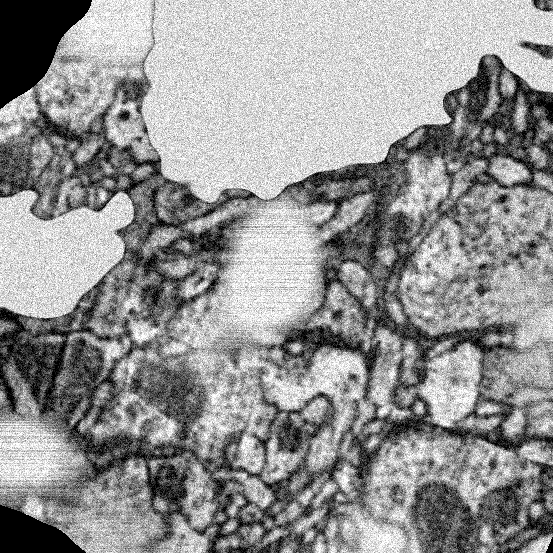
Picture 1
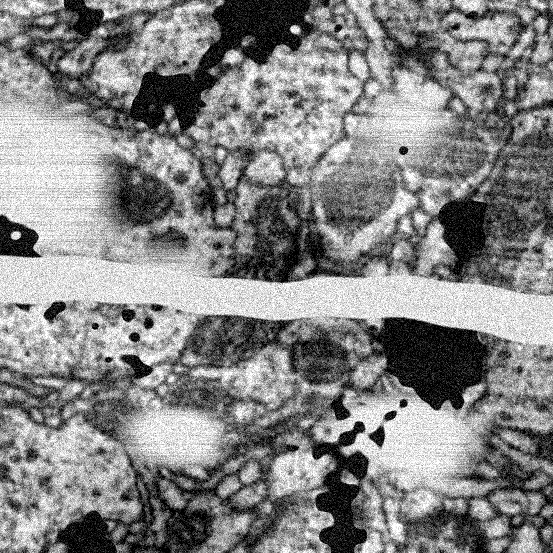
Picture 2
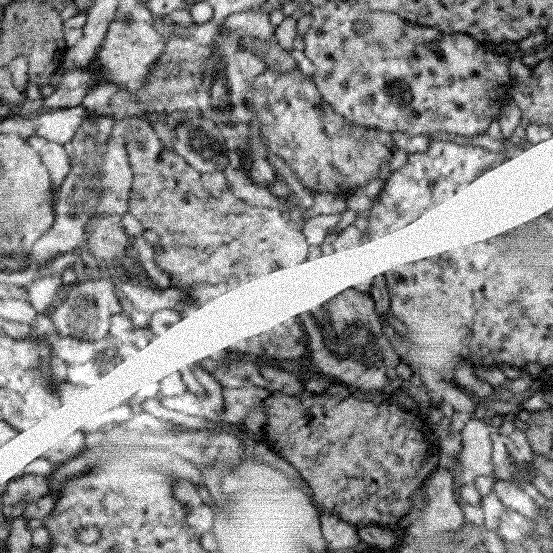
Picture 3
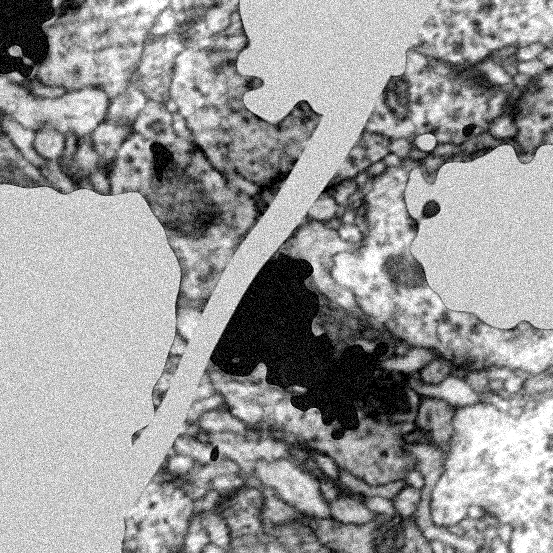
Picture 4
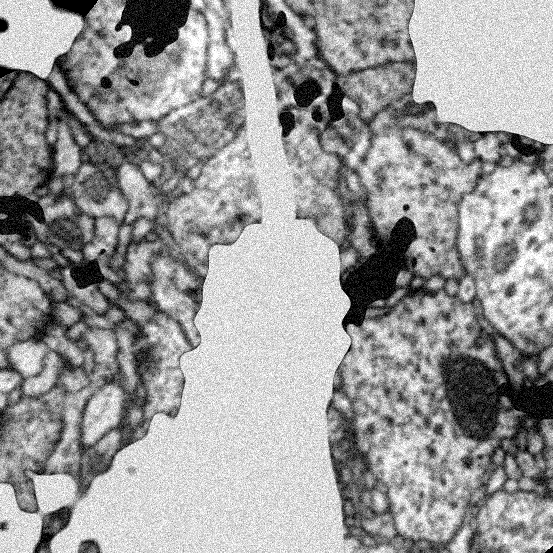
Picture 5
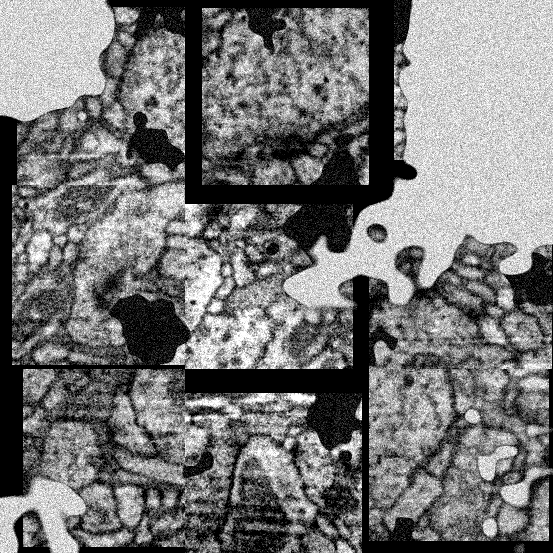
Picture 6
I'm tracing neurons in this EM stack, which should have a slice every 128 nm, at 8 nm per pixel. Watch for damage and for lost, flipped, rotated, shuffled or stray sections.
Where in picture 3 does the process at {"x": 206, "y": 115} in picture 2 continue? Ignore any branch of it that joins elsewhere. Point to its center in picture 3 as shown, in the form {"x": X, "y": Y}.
{"x": 290, "y": 116}

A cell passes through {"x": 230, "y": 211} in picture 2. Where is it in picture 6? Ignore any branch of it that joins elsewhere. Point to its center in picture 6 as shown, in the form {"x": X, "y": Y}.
{"x": 40, "y": 246}

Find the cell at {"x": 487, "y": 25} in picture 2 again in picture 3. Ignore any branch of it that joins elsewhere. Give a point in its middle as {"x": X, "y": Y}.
{"x": 30, "y": 28}

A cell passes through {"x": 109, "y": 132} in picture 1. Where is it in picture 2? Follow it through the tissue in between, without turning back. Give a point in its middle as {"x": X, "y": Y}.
{"x": 181, "y": 48}

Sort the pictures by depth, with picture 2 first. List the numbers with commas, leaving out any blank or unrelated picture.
2, 4, 5, 3, 6, 1

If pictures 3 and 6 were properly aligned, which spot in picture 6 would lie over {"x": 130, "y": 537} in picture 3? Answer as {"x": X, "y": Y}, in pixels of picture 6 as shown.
{"x": 416, "y": 366}

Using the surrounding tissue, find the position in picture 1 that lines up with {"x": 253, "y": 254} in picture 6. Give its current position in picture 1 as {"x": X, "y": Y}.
{"x": 91, "y": 189}

